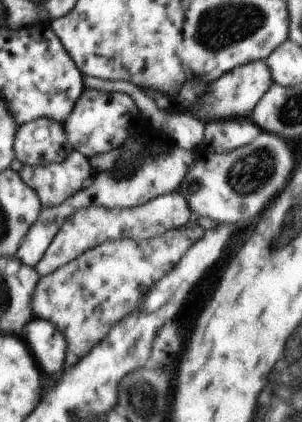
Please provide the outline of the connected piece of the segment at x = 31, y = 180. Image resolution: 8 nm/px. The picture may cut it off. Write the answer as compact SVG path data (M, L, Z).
M73 150L62 162L48 166L23 165L19 173L39 195L43 206L52 208L85 187L84 182L90 178L90 162L88 157Z

